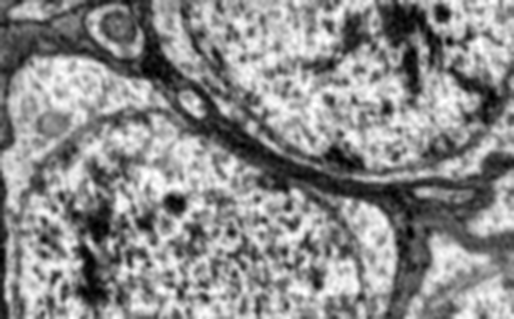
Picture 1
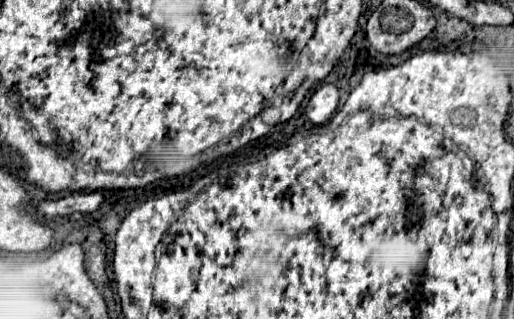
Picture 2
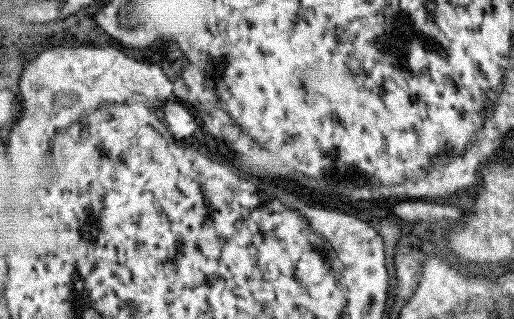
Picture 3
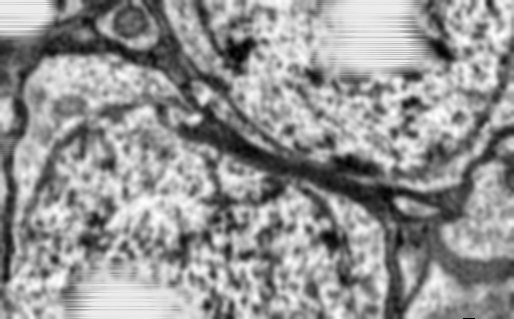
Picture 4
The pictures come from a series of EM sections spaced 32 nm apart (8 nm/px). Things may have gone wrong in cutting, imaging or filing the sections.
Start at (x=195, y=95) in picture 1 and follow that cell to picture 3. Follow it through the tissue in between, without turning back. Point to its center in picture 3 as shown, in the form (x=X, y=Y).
(x=179, y=121)

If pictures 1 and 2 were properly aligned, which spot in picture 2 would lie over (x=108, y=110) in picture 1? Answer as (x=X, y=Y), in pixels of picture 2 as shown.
(x=409, y=106)

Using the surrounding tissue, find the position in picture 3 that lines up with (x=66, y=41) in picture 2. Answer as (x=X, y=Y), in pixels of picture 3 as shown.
(x=430, y=46)

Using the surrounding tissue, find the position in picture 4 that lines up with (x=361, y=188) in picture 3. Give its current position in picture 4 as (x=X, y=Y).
(x=364, y=176)

